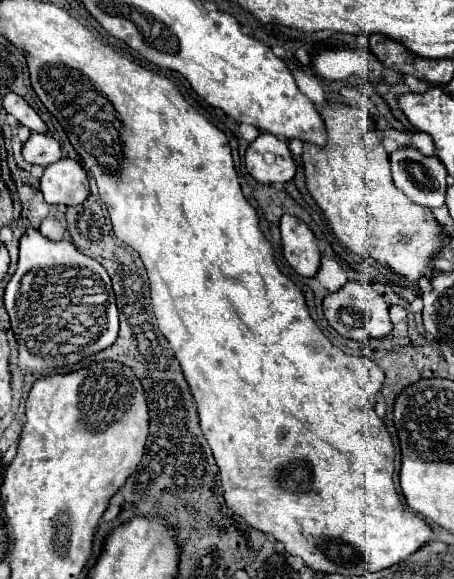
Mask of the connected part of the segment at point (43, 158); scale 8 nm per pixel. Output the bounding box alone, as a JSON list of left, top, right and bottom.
[21,133,63,167]

